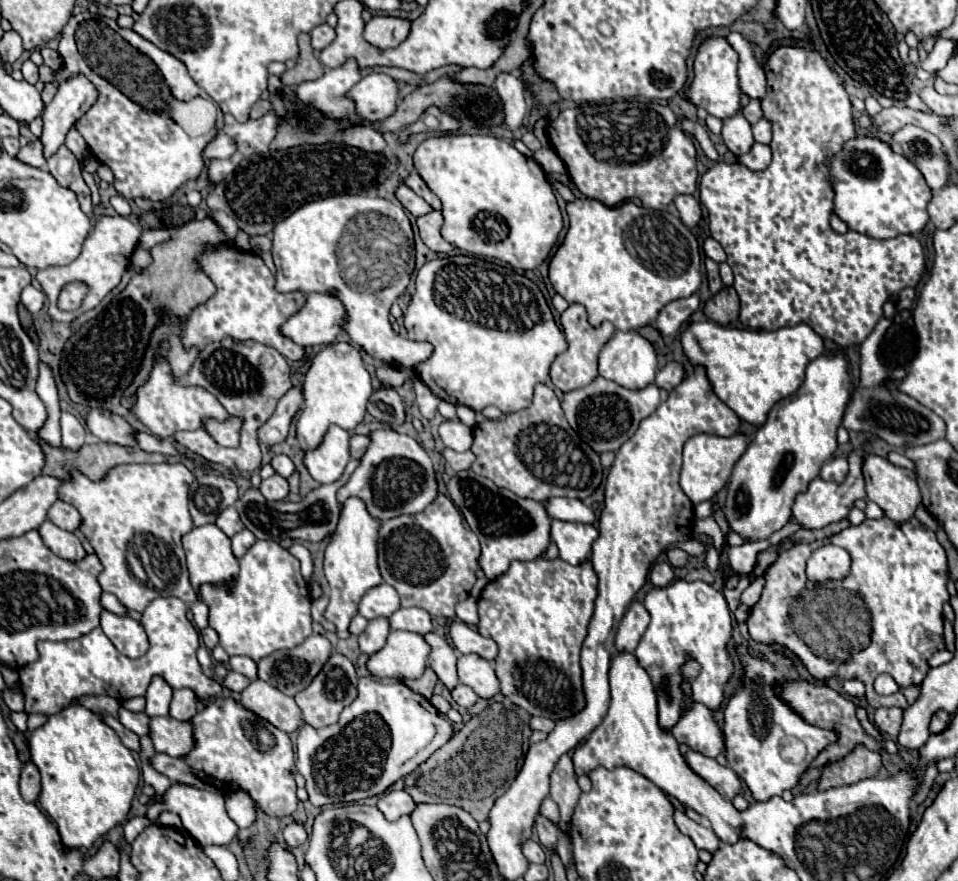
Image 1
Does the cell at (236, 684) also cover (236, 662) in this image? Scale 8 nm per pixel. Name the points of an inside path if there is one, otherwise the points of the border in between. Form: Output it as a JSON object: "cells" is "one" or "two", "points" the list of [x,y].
{"cells":"two","points":[[229,670],[234,670],[235,672],[239,672],[239,674],[244,674],[245,676],[247,676],[247,678],[250,678],[252,681]]}

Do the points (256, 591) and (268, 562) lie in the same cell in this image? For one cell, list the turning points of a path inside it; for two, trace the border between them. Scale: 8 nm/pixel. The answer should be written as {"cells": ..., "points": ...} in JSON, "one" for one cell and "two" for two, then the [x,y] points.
{"cells":"one","points":[[265,582],[275,580]]}

